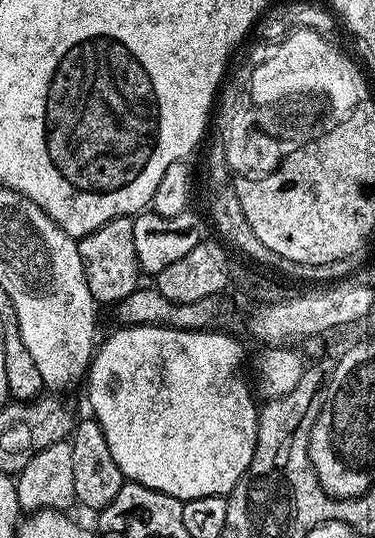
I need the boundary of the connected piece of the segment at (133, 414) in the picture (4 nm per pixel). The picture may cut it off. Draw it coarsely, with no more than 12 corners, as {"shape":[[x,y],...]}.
{"shape":[[117,328],[86,374],[129,482],[223,497],[258,439],[240,345]]}

